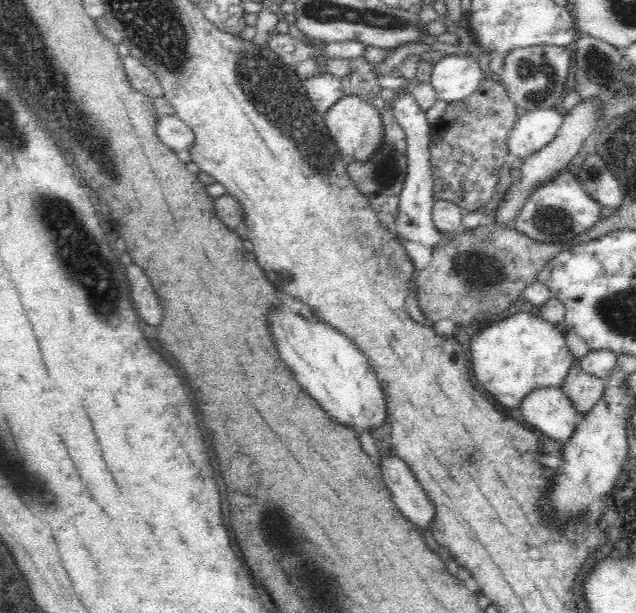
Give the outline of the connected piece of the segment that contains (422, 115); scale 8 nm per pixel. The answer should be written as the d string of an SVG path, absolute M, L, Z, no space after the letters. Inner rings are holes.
M400 87L394 91L392 99L392 111L396 122L402 127L407 141L407 168L408 175L405 177L401 194L399 195L399 212L394 221L395 233L402 241L414 241L426 247L438 245L442 239L448 239L454 232L439 232L432 224L432 174L430 174L430 158L428 158L428 145L430 124L426 113L416 103L414 96L406 88Z

